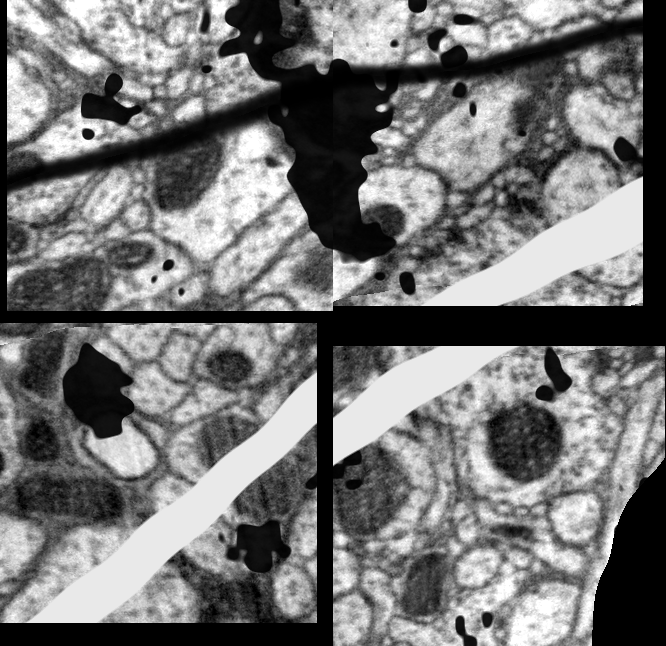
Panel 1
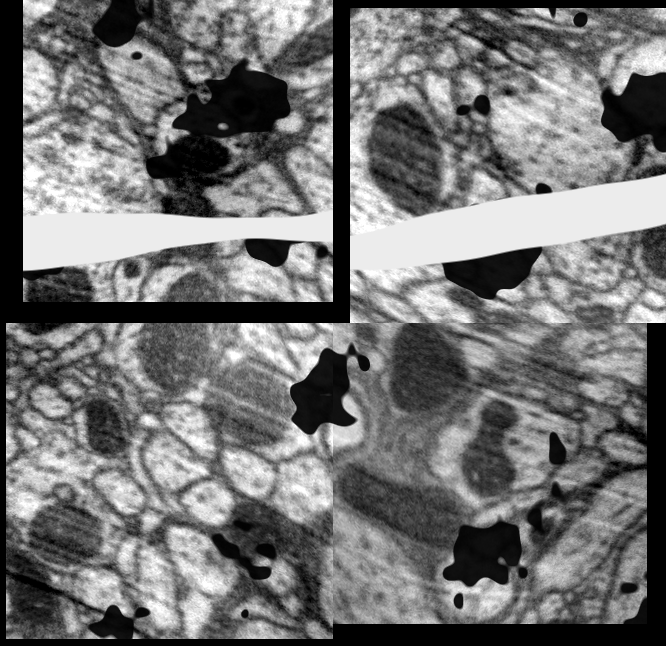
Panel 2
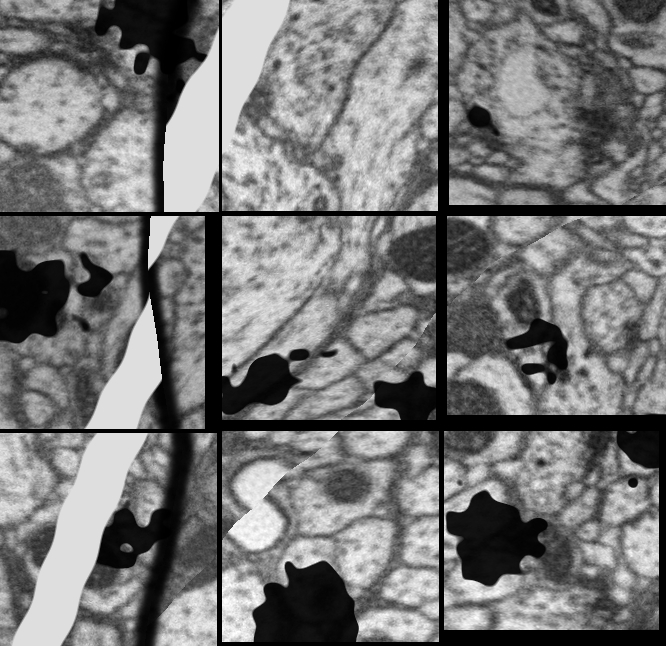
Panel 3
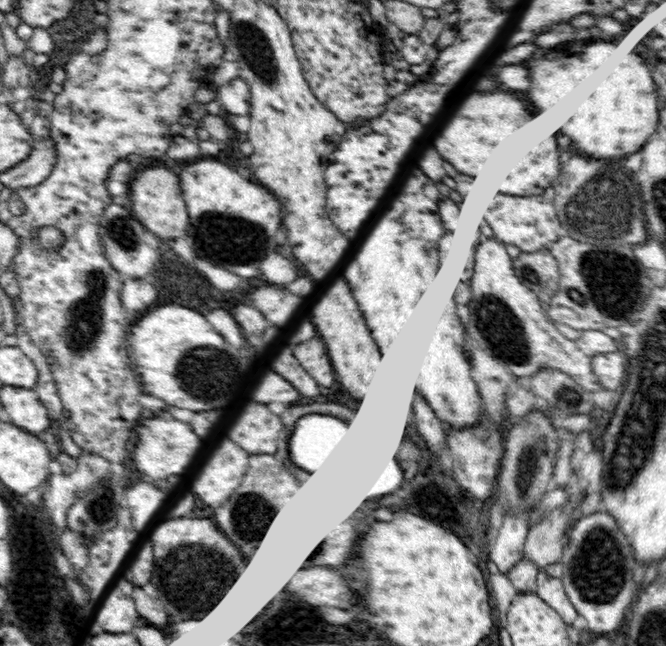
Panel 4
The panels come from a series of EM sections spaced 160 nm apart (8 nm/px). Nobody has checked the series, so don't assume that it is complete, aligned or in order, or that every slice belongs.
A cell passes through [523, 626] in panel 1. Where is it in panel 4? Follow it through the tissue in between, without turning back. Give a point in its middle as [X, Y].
[21, 459]

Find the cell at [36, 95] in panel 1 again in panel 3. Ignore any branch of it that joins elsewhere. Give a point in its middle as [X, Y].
[46, 104]

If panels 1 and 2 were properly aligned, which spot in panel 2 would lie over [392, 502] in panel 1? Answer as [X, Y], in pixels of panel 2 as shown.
[150, 361]

